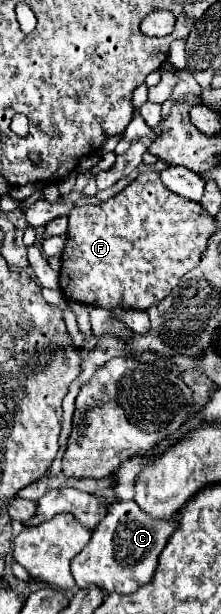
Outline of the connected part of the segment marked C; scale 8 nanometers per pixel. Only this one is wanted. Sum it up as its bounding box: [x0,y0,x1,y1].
[72,500,178,594]

